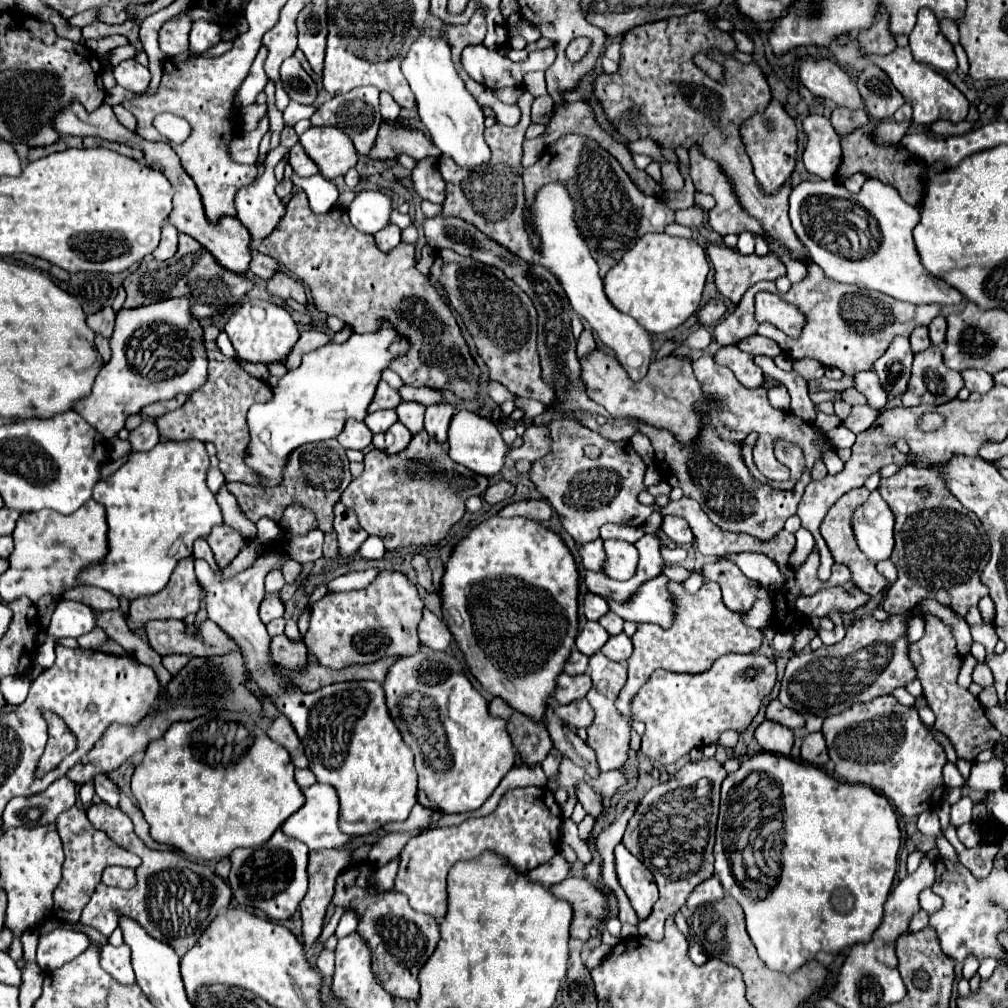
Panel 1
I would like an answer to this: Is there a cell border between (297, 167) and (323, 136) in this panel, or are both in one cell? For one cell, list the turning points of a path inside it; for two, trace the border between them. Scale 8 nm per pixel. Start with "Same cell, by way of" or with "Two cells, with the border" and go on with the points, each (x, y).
Two cells, with the border (299, 143), (304, 148), (306, 155), (308, 155), (308, 157), (310, 157), (310, 159), (312, 159), (314, 163), (316, 163), (319, 172)

